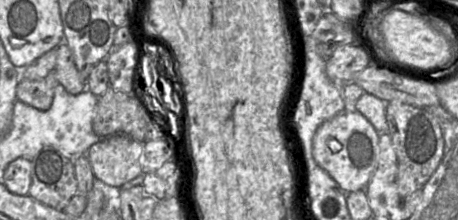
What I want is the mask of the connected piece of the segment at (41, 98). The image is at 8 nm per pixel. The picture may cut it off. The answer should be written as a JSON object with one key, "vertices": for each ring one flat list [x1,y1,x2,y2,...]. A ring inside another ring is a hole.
{"vertices":[[55,70,39,80,22,78,16,87,17,99,39,110,48,110,52,105,58,83]]}

